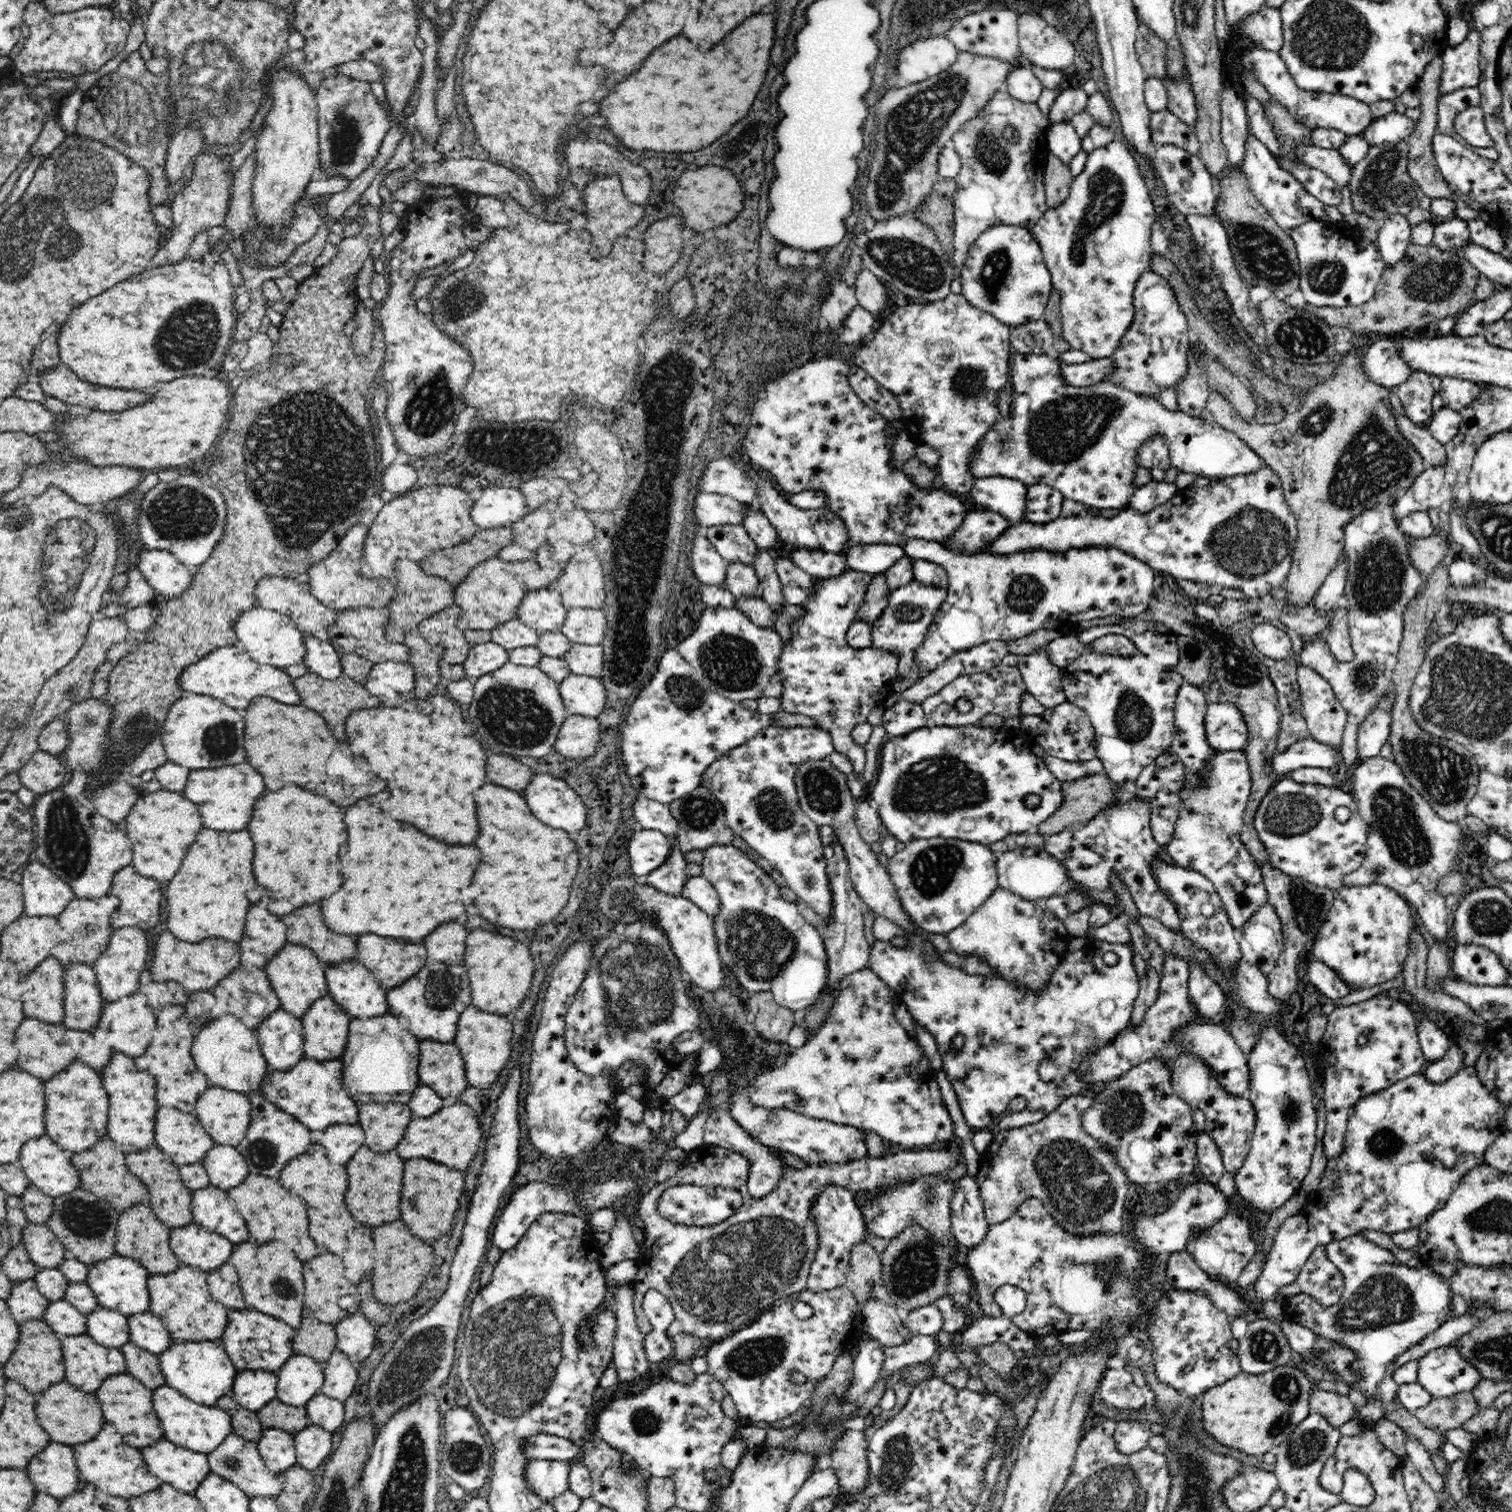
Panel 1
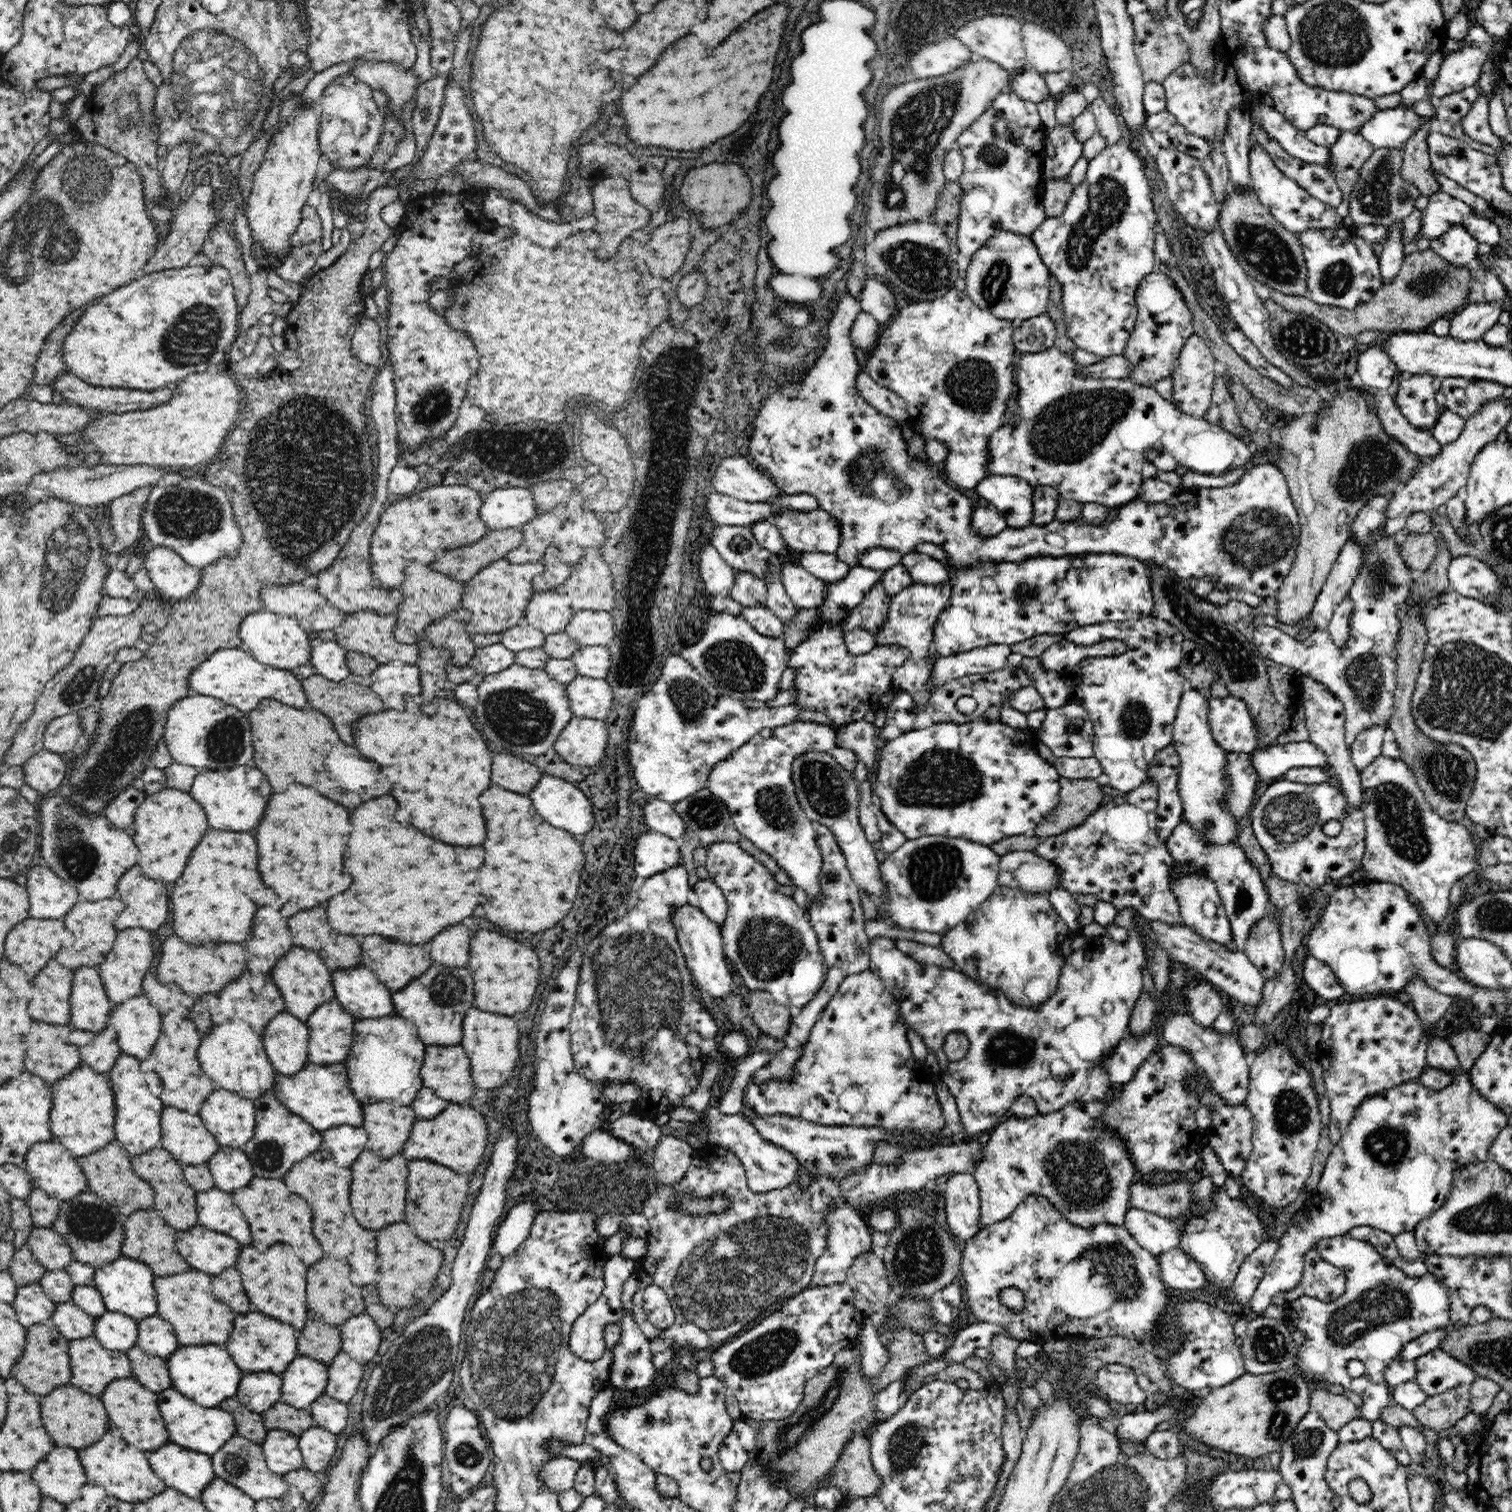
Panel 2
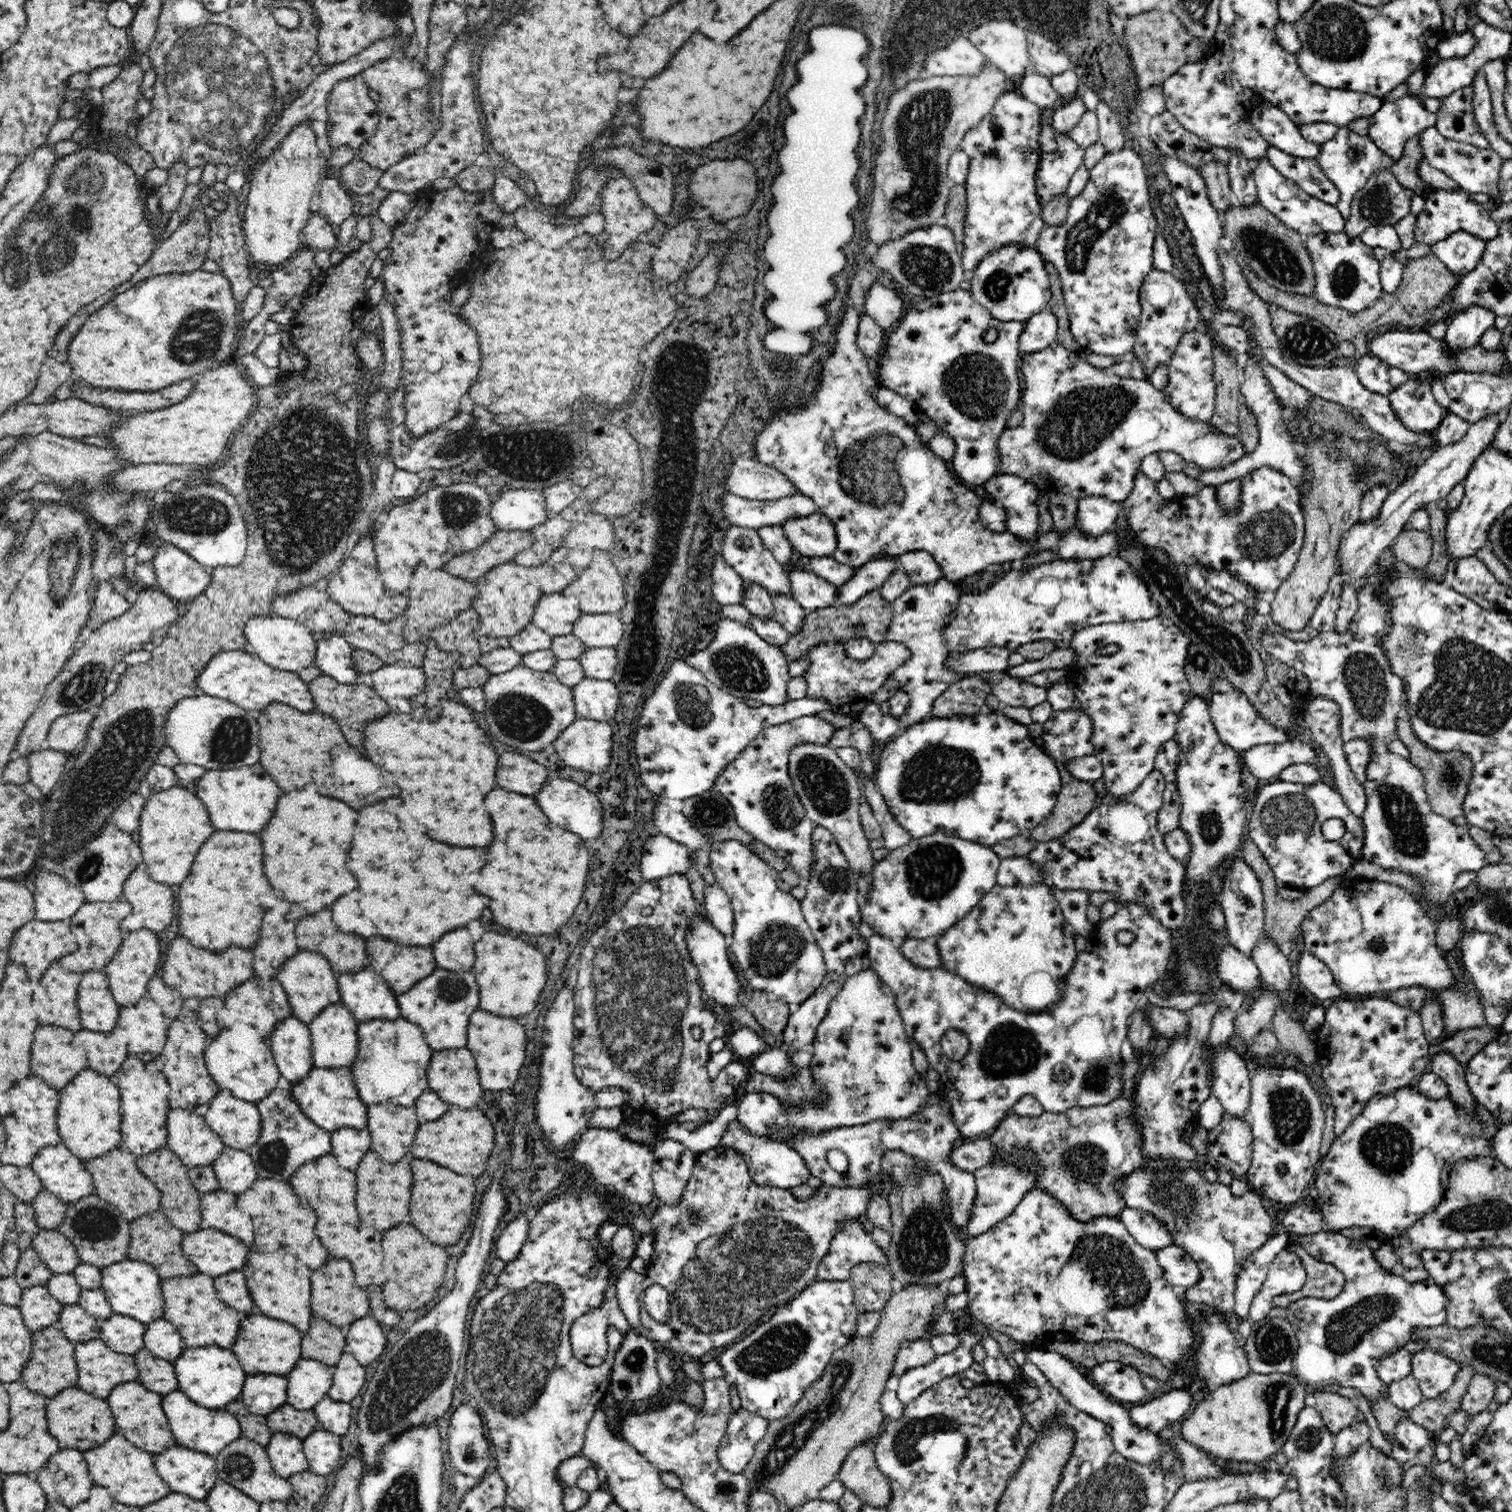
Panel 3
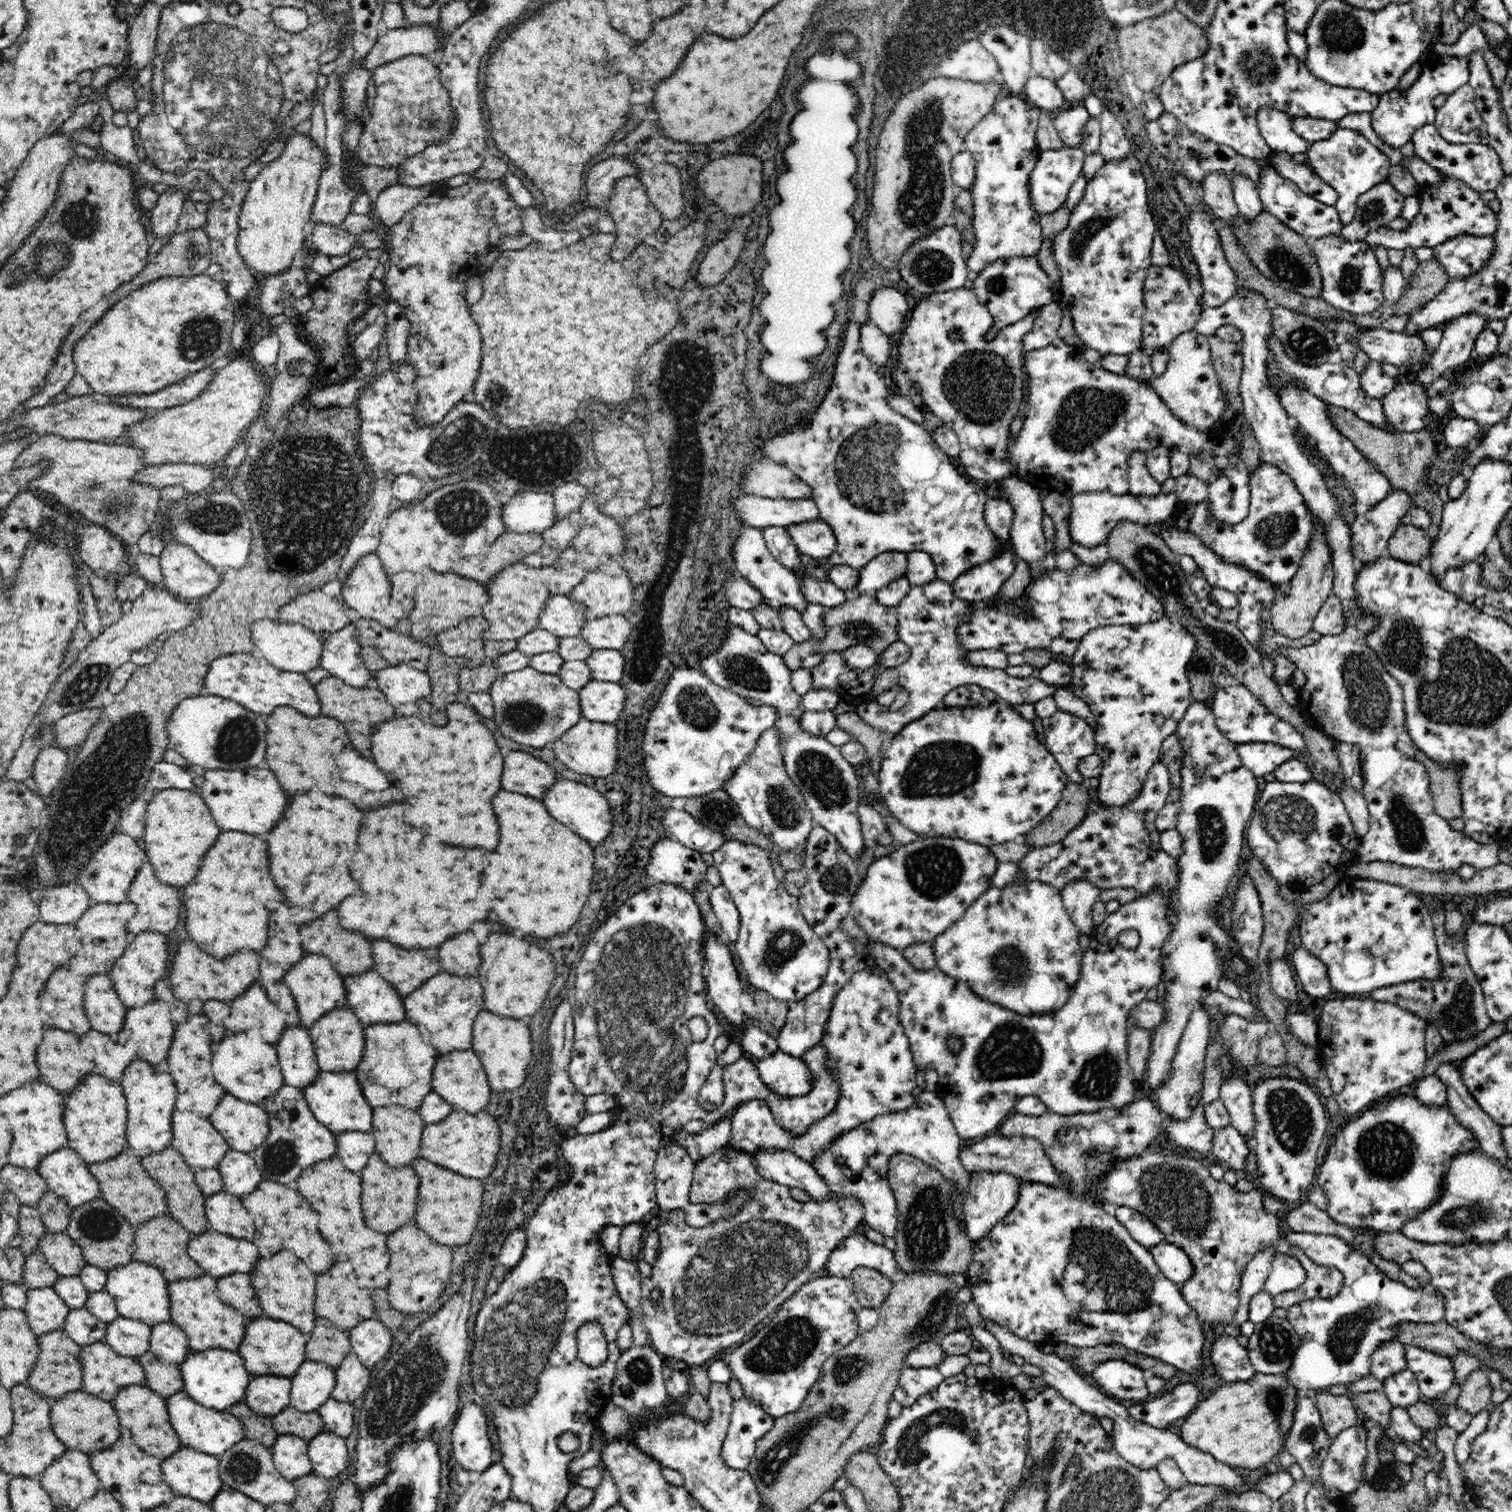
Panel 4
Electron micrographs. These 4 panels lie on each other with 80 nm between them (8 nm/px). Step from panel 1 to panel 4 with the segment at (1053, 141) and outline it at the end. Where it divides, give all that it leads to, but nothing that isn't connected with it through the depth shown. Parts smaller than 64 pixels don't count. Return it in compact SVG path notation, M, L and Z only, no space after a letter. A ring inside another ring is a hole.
M1063 146L1058 150L1041 151L1035 167L1030 172L1030 203L1040 216L1052 214L1067 200L1070 188L1082 173L1086 154L1081 147L1068 148Z

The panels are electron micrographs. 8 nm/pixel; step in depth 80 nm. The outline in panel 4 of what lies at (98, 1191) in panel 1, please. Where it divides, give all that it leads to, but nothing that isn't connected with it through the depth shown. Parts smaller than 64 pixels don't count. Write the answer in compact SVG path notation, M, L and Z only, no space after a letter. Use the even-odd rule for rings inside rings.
M126 1146L120 1154L107 1159L106 1162L87 1163L90 1172L98 1179L102 1198L116 1208L133 1226L167 1214L166 1192L162 1189L162 1185L142 1168L141 1160L141 1156Z

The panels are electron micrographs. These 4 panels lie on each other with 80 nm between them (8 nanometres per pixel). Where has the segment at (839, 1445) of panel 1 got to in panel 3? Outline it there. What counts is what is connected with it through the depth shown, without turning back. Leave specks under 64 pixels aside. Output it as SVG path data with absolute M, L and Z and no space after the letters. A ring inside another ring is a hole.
M858 1444L852 1448L842 1462L842 1468L836 1479L840 1480L846 1490L852 1490L870 1507L888 1506L890 1487L888 1478L875 1464L872 1445Z

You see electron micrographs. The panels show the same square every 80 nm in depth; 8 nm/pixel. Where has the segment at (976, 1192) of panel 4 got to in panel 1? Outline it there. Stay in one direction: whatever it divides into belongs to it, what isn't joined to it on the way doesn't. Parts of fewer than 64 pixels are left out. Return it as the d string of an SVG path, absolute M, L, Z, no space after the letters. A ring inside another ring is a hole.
M1085 1094L1064 1098L1037 1123L993 1136L990 1146L979 1156L979 1169L974 1176L990 1225L1008 1220L1021 1202L1036 1197L1058 1228L1071 1236L1112 1236L1122 1230L1126 1218L1124 1206L1133 1195L1132 1184L1113 1156L1080 1127L1079 1116L1089 1103Z

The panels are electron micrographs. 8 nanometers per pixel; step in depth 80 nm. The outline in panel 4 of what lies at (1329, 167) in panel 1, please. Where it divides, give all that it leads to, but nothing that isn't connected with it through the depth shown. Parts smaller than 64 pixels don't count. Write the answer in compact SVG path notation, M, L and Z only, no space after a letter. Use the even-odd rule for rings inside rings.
M1262 108L1257 113L1257 124L1262 138L1272 151L1298 155L1310 146L1310 142L1294 132L1292 118L1280 110Z

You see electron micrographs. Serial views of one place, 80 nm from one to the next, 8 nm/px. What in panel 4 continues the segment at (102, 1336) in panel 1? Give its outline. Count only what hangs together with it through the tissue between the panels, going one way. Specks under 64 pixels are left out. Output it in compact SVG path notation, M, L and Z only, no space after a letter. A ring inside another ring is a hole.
M118 1316L114 1322L107 1323L104 1341L118 1354L139 1357L149 1351L150 1330L146 1323Z

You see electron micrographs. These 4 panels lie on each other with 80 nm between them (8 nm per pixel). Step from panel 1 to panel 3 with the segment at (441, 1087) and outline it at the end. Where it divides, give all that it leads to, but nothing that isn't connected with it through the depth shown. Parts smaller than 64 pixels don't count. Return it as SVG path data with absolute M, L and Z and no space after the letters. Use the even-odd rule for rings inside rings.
M468 1048L436 1050L431 1052L431 1060L427 1066L427 1084L437 1095L450 1104L464 1110L474 1109L482 1100L484 1093L488 1093L479 1081L474 1055Z

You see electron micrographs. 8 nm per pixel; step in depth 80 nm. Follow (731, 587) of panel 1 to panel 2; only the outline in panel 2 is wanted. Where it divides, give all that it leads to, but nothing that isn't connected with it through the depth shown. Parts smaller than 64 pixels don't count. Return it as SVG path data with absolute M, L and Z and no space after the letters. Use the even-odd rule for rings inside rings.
M736 572L731 598L742 606L767 606L767 587L762 579L751 572Z

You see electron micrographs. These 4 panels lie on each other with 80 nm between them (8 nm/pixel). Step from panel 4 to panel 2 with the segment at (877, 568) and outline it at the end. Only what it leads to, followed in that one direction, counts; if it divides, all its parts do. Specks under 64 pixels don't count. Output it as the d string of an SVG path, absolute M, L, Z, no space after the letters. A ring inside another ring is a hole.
M856 565L849 569L844 579L828 583L827 592L815 609L818 618L814 626L810 626L810 634L794 650L788 649L789 665L796 670L791 687L794 689L794 705L802 710L824 712L833 720L835 730L850 722L858 722L870 710L876 710L879 698L894 686L894 672L910 658L910 652L900 645L879 645L868 654L850 654L843 639L845 632L841 630L841 622L876 583L883 581L884 573L882 570Z

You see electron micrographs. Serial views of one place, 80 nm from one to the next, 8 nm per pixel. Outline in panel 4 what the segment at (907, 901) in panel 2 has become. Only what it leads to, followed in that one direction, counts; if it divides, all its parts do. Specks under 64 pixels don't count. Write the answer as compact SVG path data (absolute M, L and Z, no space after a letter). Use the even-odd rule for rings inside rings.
M923 836L896 847L889 855L874 858L854 893L850 915L863 928L870 941L885 942L886 946L893 946L896 950L930 942L962 918L966 909L990 888L998 863L987 846L960 838Z

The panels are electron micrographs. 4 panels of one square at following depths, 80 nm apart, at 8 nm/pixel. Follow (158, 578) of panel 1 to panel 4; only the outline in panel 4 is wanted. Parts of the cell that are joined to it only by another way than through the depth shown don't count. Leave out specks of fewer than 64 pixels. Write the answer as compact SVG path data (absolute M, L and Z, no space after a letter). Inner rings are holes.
M166 543L158 557L165 590L179 599L200 600L220 584L221 572L206 564L190 546Z

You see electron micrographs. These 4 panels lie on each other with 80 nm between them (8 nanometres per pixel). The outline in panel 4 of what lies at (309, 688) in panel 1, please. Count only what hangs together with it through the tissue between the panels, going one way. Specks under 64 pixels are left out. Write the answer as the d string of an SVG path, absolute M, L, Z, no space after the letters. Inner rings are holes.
M328 677L314 685L322 715L335 718L346 725L346 730L354 748L366 750L370 748L370 736L378 722L386 722L394 717L394 707L386 700L386 695L380 689L369 687L356 688L350 686L338 677Z

